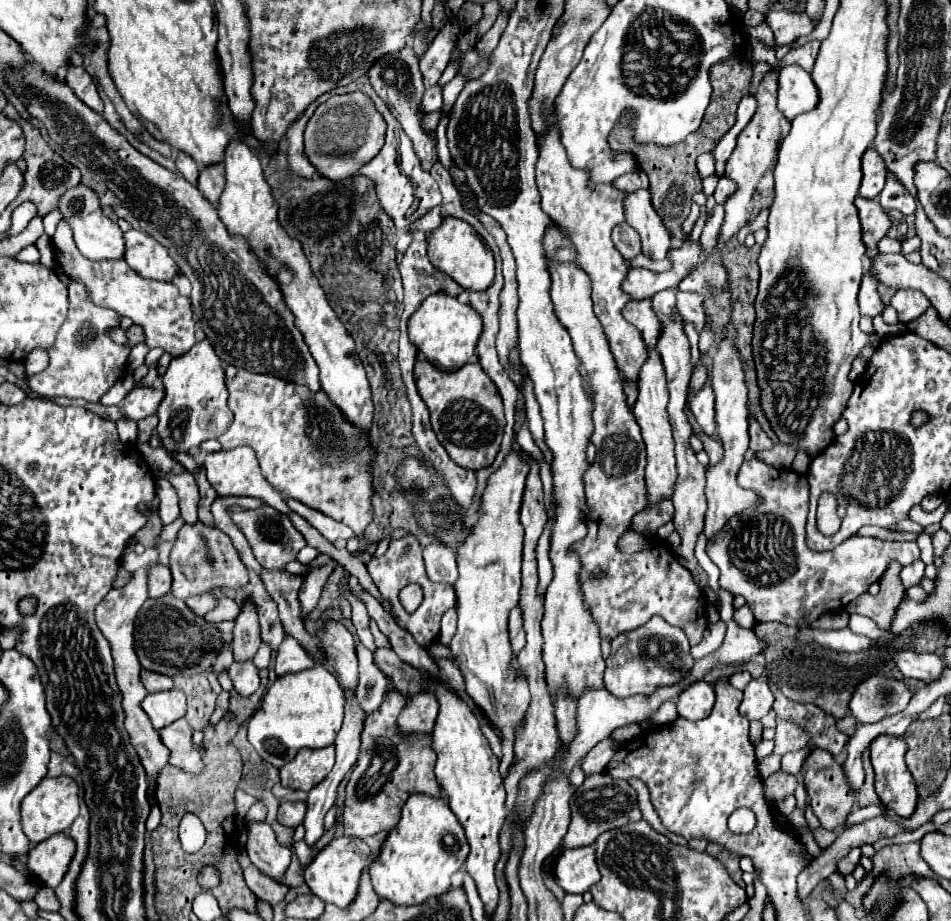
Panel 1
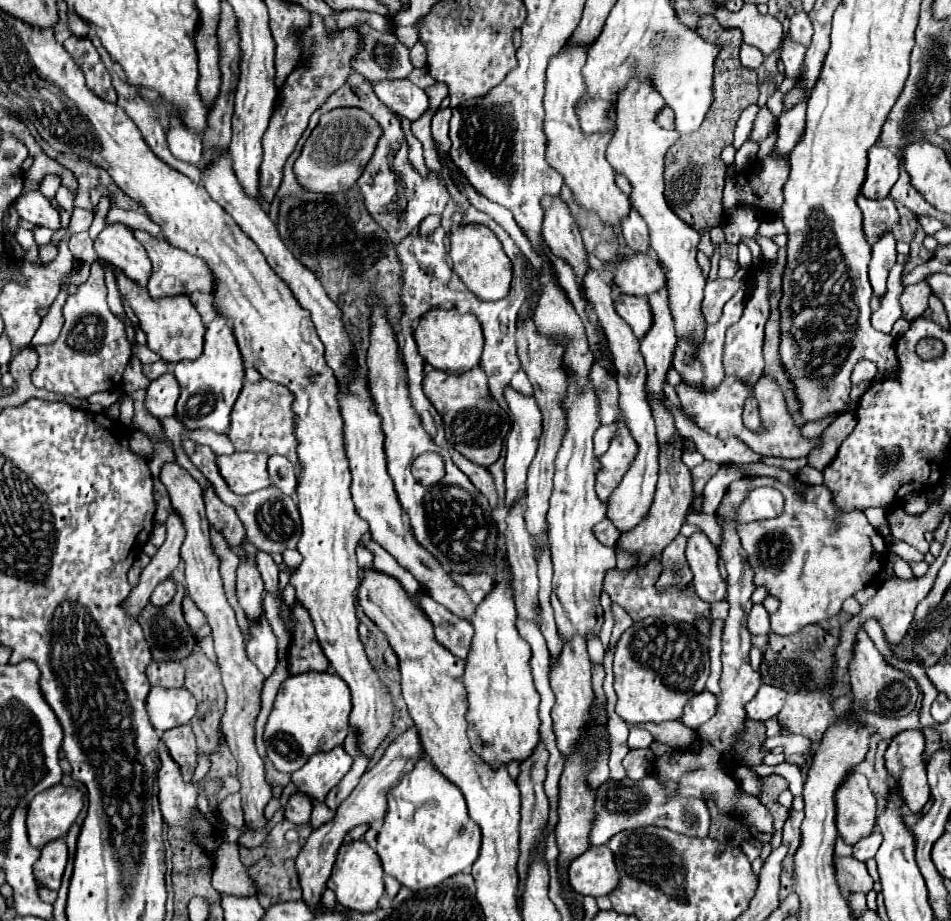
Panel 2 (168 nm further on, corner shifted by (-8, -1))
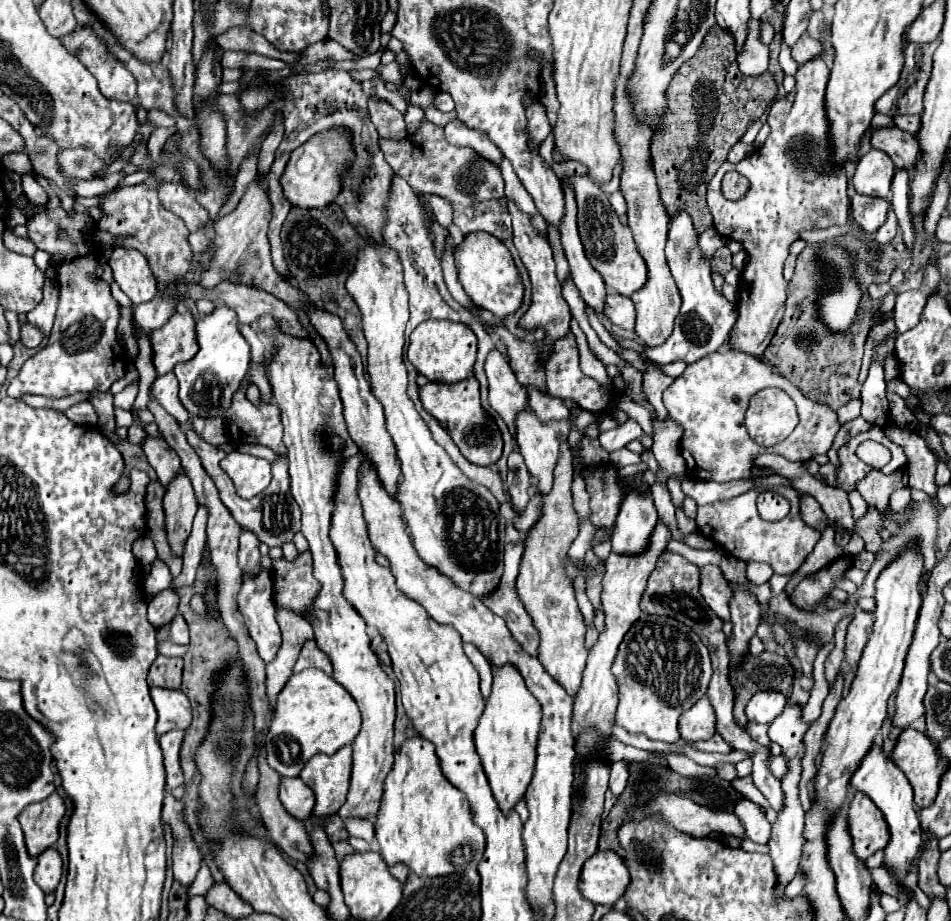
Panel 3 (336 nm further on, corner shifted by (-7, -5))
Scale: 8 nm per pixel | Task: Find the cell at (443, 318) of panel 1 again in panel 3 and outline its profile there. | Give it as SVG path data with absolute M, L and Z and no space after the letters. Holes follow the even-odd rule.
M424 321L410 335L408 359L418 369L418 373L422 373L428 381L436 383L462 381L472 375L472 367L476 361L476 335L464 323Z

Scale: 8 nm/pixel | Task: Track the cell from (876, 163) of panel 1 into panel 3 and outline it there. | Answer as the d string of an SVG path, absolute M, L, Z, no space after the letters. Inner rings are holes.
M870 149L864 157L860 157L852 183L860 195L888 197L894 171L896 167L884 151Z

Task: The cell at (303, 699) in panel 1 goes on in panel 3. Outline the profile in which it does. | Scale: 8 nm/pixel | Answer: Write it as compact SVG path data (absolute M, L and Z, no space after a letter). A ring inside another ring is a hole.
M304 669L292 675L278 695L276 715L266 735L266 761L278 775L298 777L312 755L334 755L340 747L352 743L356 731L360 731L360 711L352 695L324 671Z

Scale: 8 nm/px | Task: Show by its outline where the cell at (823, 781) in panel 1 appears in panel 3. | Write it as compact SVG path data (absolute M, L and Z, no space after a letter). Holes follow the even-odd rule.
M856 793L848 807L848 831L852 835L852 849L858 859L870 857L888 843L888 827L872 799Z

